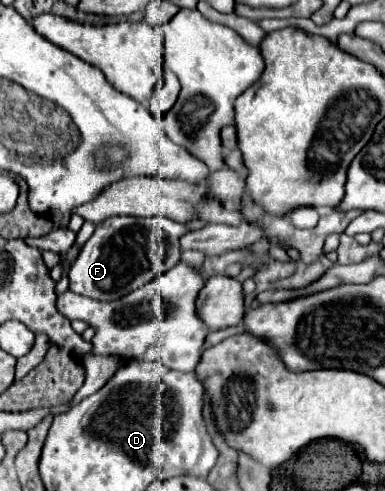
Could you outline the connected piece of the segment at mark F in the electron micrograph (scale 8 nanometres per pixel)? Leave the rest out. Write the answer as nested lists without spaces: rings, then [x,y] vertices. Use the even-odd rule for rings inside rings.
[[[108,217],[100,225],[96,225],[94,235],[84,243],[78,259],[70,269],[70,289],[80,295],[88,295],[98,301],[116,301],[140,285],[146,285],[160,273],[172,269],[180,261],[180,237],[188,233],[186,225],[180,225],[172,219],[156,219],[156,217]]]

